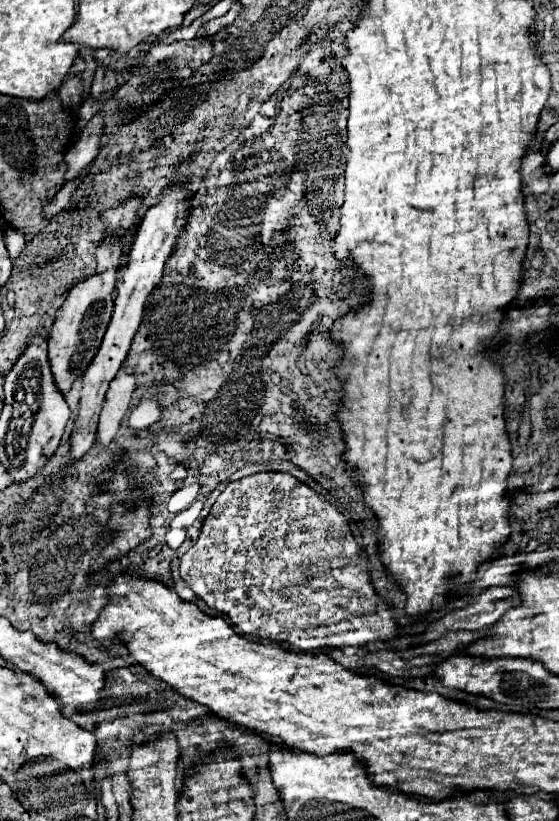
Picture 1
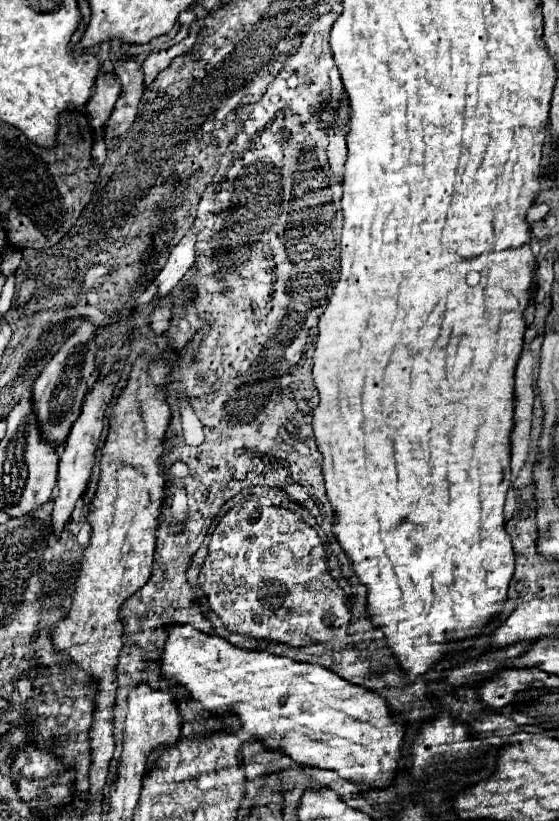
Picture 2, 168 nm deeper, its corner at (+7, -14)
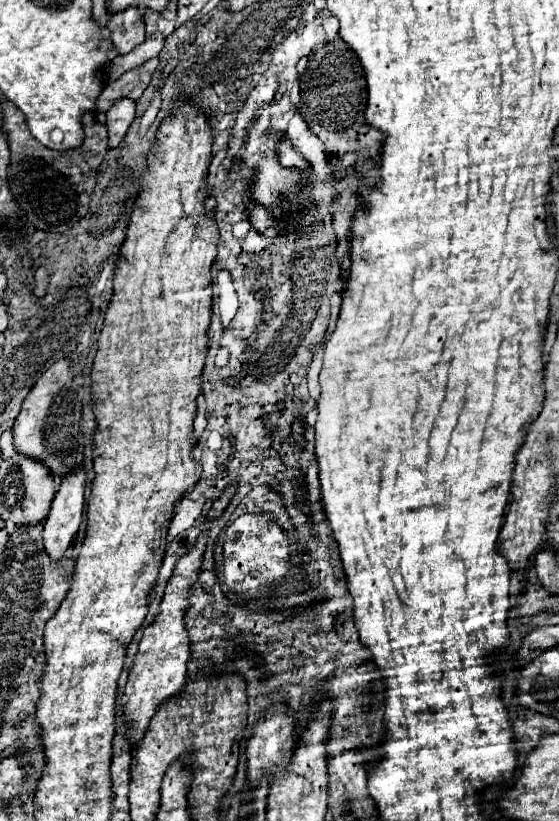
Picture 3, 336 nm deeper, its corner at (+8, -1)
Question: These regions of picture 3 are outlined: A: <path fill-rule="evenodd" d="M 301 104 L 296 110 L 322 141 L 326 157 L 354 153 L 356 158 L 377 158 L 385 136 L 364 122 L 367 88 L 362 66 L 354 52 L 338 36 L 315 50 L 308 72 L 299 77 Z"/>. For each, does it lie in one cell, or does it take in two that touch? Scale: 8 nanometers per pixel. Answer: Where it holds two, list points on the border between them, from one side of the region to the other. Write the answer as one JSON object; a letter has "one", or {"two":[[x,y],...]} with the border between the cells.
{"A":"one"}

